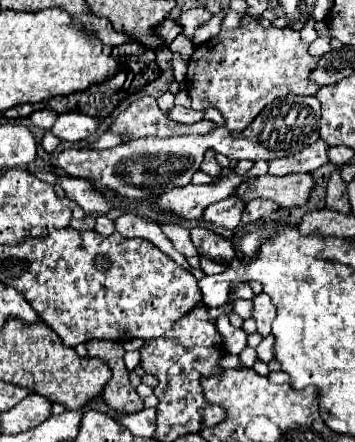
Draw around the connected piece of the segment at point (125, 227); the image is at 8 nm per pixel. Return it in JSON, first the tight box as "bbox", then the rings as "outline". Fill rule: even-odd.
{"bbox":[115,215,191,271],"outline":[[[121,215],[115,219],[115,231],[117,233],[125,233],[125,237],[143,237],[143,239],[151,239],[151,243],[155,247],[159,247],[163,253],[171,255],[179,265],[183,265],[187,271],[191,271],[191,265],[187,263],[187,259],[177,253],[173,249],[173,245],[167,241],[165,233],[161,231],[159,225],[155,225],[153,221],[149,219],[141,219],[141,217],[135,217],[135,215]]]}

